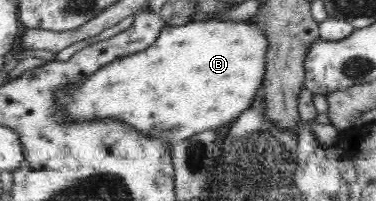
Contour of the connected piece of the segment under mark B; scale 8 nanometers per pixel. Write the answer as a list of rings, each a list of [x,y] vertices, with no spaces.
[[[207,20],[207,22],[195,21],[179,26],[166,24],[157,40],[150,47],[128,57],[120,58],[119,62],[113,61],[106,64],[103,70],[99,70],[99,74],[90,74],[91,80],[83,82],[83,86],[79,86],[79,90],[63,89],[63,94],[59,94],[59,106],[63,106],[63,110],[67,110],[67,114],[71,114],[71,118],[123,118],[123,123],[135,127],[135,130],[143,132],[143,135],[155,136],[155,139],[165,139],[173,147],[180,141],[187,141],[203,132],[219,129],[223,124],[235,121],[245,110],[253,106],[254,100],[261,92],[266,71],[267,47],[268,40],[265,38],[264,32],[253,24],[247,24],[247,21]]]

